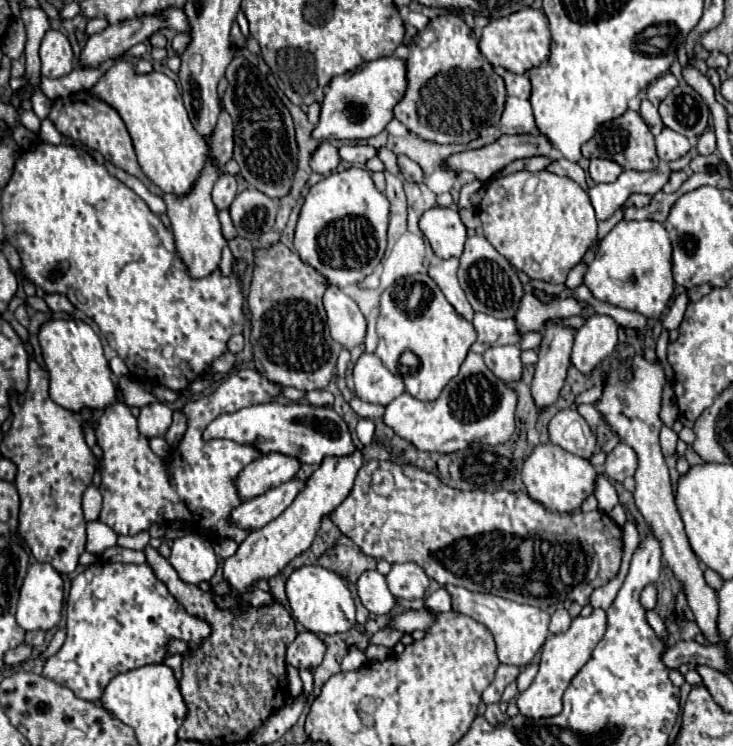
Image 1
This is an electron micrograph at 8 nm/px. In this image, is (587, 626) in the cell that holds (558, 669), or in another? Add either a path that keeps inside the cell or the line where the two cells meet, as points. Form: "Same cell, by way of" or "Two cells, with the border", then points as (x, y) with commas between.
Same cell, by way of (572, 647)

